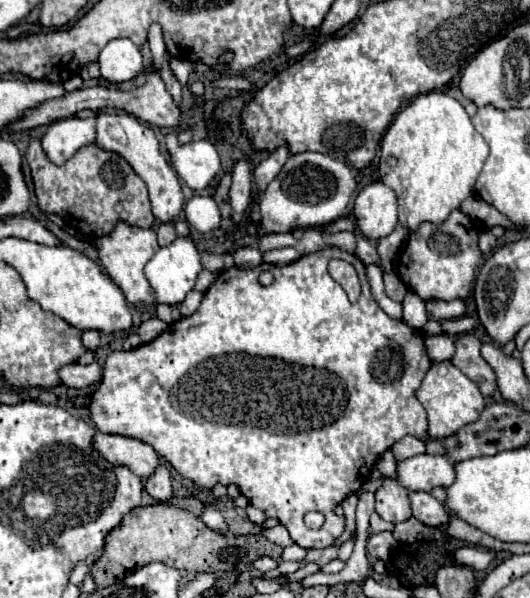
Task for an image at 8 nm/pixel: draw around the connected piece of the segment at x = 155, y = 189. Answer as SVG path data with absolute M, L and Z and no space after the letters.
M98 112L96 132L98 132L96 144L100 144L100 148L104 148L104 150L124 156L124 160L128 160L128 164L134 168L134 172L146 182L154 218L158 222L172 222L182 210L184 196L182 196L182 188L180 188L176 172L172 170L172 166L166 162L166 158L160 152L160 142L154 134L154 130L150 126L146 126L144 122L140 122L138 118L134 118L132 114Z

